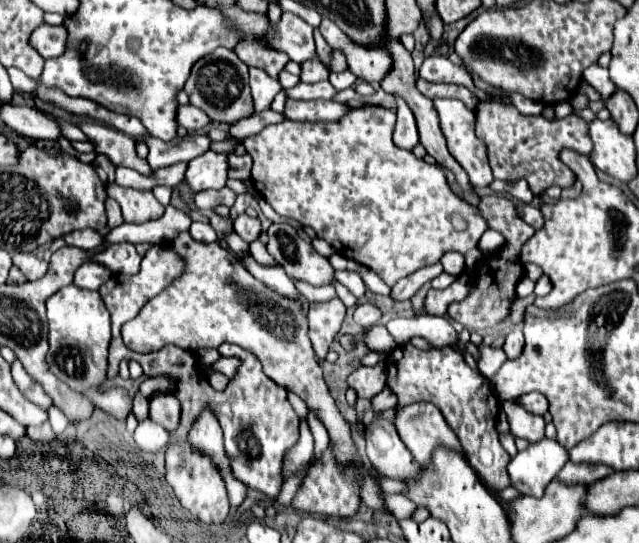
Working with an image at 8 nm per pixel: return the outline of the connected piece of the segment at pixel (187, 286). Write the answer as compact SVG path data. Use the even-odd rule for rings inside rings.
M182 233L172 241L172 249L184 255L188 269L164 293L150 299L134 319L122 325L124 345L138 353L152 353L170 343L190 351L202 347L218 349L222 343L242 345L262 361L264 373L272 381L298 393L306 405L316 411L334 441L334 455L338 463L362 465L350 437L350 425L338 411L322 379L322 369L308 339L308 321L300 305L272 293L264 283L248 273L232 251L218 243L198 243L190 237L190 233ZM258 291L262 291L262 297L266 293L266 297L262 299Z

